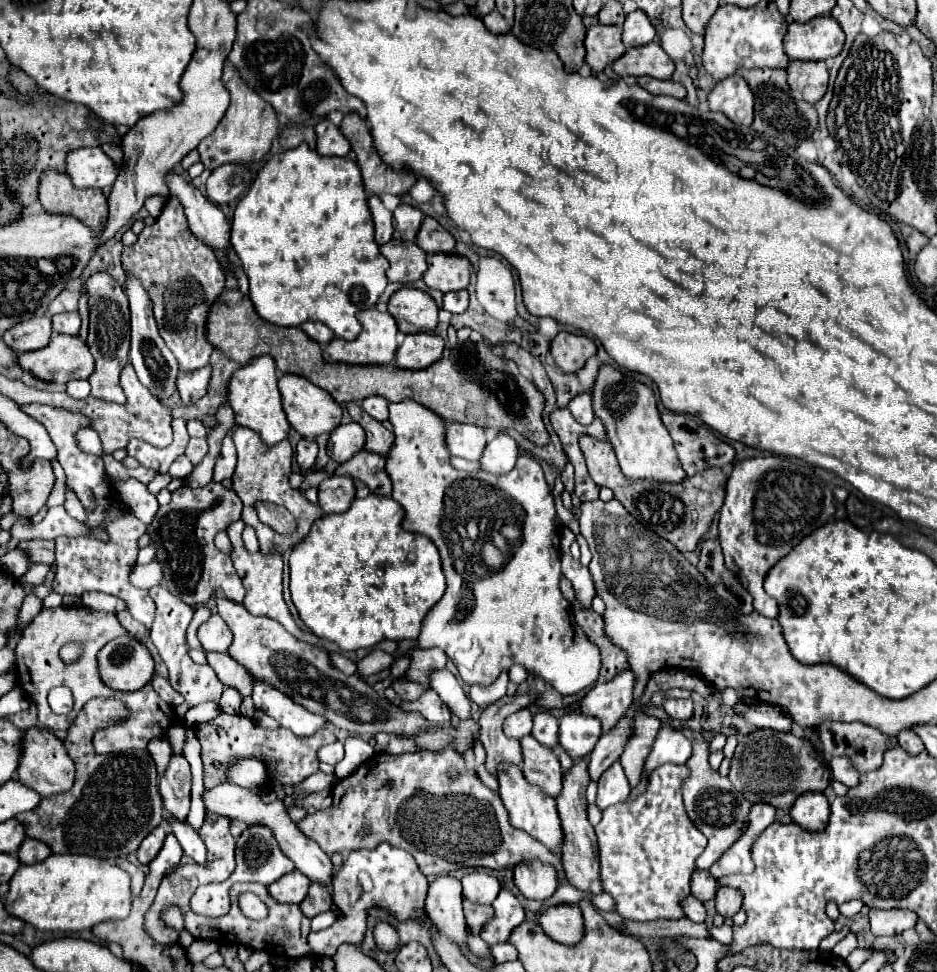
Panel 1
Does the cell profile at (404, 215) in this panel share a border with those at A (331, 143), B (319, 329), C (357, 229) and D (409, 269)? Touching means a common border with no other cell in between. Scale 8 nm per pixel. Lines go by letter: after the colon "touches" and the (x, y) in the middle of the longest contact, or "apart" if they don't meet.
A: apart
B: apart
C: apart
D: touches (404, 240)

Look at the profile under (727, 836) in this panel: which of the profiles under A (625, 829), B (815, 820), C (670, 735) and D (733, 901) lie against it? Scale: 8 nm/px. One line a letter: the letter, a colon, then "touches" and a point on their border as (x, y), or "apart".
A: touches (690, 818)
B: apart
C: touches (691, 754)
D: apart

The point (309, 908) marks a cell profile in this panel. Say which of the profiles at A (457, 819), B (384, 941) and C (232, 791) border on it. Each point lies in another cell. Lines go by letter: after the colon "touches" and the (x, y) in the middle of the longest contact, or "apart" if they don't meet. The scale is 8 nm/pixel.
A: apart
B: apart
C: touches (321, 884)

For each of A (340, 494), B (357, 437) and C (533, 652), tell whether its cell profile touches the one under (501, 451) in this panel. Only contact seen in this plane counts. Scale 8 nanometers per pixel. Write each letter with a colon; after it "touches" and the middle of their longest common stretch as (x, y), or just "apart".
A: apart
B: apart
C: touches (502, 473)

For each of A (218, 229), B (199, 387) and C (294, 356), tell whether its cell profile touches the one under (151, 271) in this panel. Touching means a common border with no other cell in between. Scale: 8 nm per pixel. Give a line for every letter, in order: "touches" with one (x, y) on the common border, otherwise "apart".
A: touches (188, 223)
B: touches (196, 370)
C: touches (207, 319)

